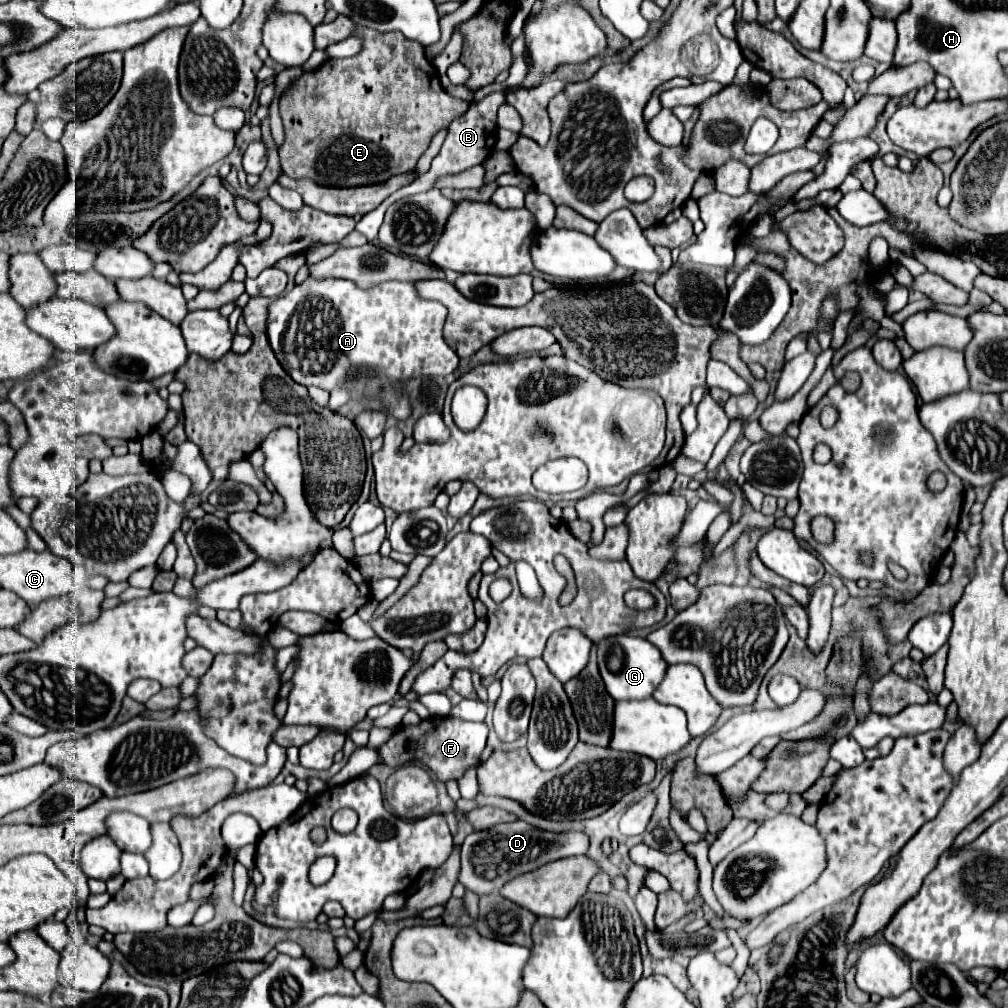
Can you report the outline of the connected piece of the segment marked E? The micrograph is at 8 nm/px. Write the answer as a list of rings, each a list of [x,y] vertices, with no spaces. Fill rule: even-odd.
[[[356,26],[356,30],[352,32],[352,36],[358,36],[362,38],[362,50],[356,54],[356,56],[350,56],[350,58],[332,58],[332,60],[326,60],[318,70],[310,72],[310,74],[304,74],[300,76],[292,90],[280,98],[280,118],[284,122],[284,132],[286,132],[286,140],[284,140],[284,146],[280,148],[280,162],[282,162],[282,172],[314,172],[314,180],[322,186],[332,186],[332,188],[352,188],[352,186],[368,186],[368,184],[378,184],[378,182],[384,182],[396,174],[406,174],[408,170],[412,170],[418,162],[418,158],[426,152],[426,148],[430,146],[430,140],[432,136],[438,132],[438,130],[444,130],[454,118],[462,116],[462,112],[466,112],[468,108],[468,102],[464,100],[458,100],[458,98],[452,98],[440,84],[438,76],[434,74],[436,68],[432,66],[432,62],[422,56],[424,48],[418,44],[418,42],[412,42],[408,38],[404,38],[400,32],[388,32],[388,34],[382,34],[382,32],[374,32],[372,28],[362,28],[362,26]]]

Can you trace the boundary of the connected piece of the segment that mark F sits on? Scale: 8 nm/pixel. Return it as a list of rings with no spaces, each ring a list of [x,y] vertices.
[[[430,718],[422,722],[420,726],[400,726],[398,732],[382,746],[378,748],[382,756],[382,764],[398,768],[412,760],[420,760],[424,766],[428,766],[436,776],[446,780],[458,780],[470,766],[474,766],[486,746],[488,726],[484,722],[466,722],[456,718]]]

